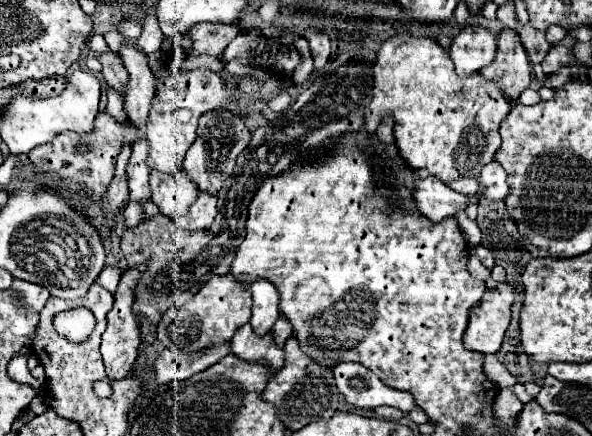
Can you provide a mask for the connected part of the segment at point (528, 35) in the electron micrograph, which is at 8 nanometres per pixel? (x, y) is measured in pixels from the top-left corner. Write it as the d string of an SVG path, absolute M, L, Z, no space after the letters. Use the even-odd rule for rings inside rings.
M525 25L525 29L523 29L521 43L523 43L523 47L525 47L527 55L529 55L529 61L531 61L533 65L541 63L543 57L545 57L545 55L549 53L549 49L551 49L551 45L549 45L547 39L543 37L543 33L541 33L541 31L533 31L533 27L529 27L529 25Z

